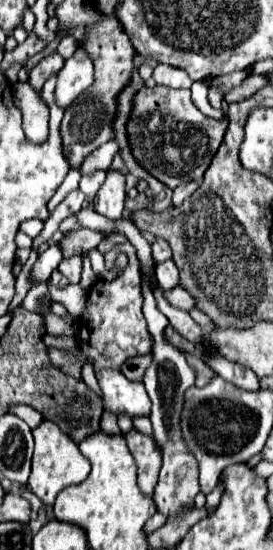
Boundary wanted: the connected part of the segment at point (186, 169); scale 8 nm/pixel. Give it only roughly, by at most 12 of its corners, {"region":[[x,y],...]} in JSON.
{"region":[[143,88],[129,140],[171,190],[201,182],[227,122],[191,90]]}

